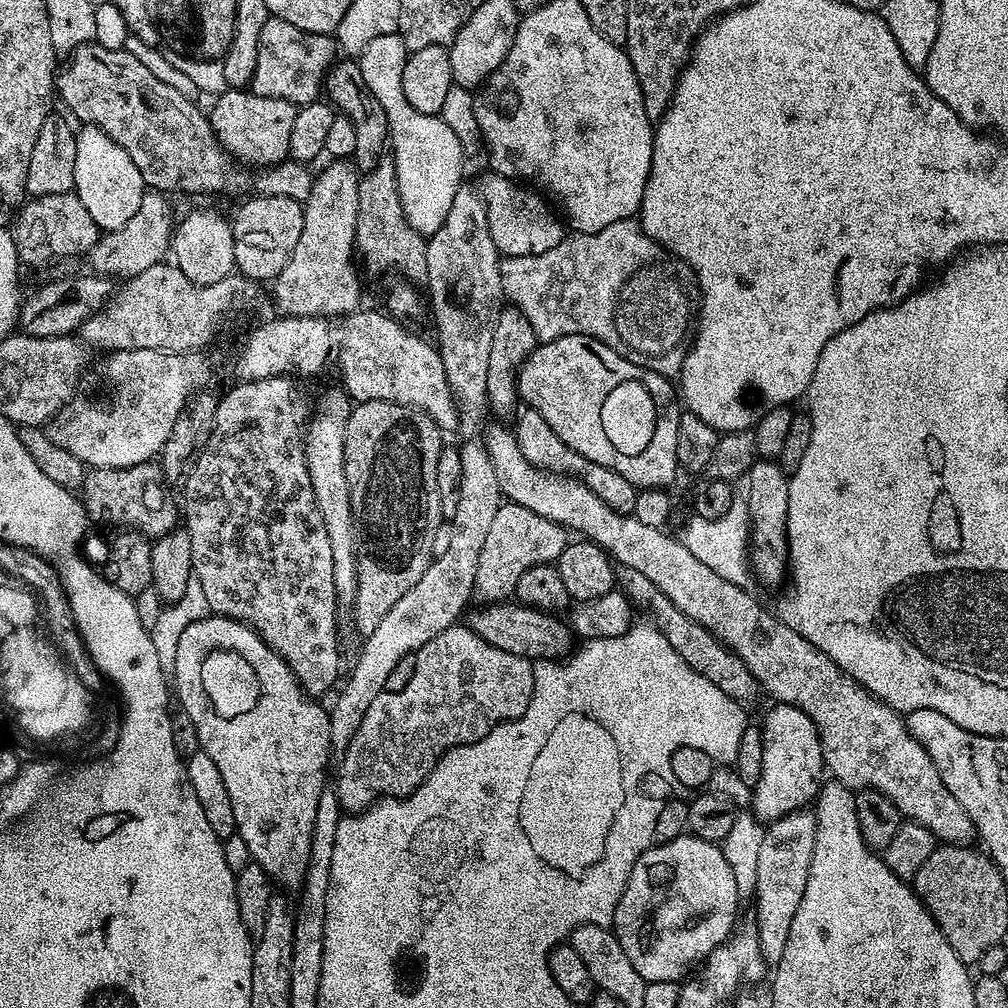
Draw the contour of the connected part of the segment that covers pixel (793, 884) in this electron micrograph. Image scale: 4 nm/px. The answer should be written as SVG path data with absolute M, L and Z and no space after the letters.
M815 811L792 812L767 825L758 853L758 878L754 897L754 919L758 926L758 942L762 946L765 965L775 966L786 951L790 925L794 923L794 914L798 914L798 902L802 902L802 894L806 894L815 841Z

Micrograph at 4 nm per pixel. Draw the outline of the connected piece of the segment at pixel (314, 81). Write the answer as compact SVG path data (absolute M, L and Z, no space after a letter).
M269 15L268 20L262 26L262 32L258 34L258 62L254 66L254 74L252 75L252 83L250 90L254 94L259 96L273 96L274 98L282 98L288 100L291 104L297 106L302 104L313 104L314 101L321 99L322 89L326 84L326 73L329 68L332 67L334 61L338 56L338 44L331 35L328 34L314 34L313 32L307 32L306 30L298 30L298 26L290 26L290 22L282 22L282 18L278 18L274 15Z

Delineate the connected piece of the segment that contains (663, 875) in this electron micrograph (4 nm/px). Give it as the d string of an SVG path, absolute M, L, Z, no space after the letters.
M685 834L668 844L647 848L638 862L634 862L612 924L622 950L626 950L626 958L630 958L634 970L642 974L645 982L680 982L697 966L703 965L708 955L728 939L738 923L736 907L741 904L738 882L734 882L734 873L730 871L730 862L726 862L723 847Z

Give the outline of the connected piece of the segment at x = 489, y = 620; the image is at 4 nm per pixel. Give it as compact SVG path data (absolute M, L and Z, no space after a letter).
M488 602L483 606L473 607L466 616L466 627L478 638L482 638L487 644L498 646L498 650L506 650L506 654L518 654L522 658L531 660L558 660L573 651L574 633L567 623L564 624L559 619L559 615L551 612L539 612L536 608L527 608L525 604L519 602Z

